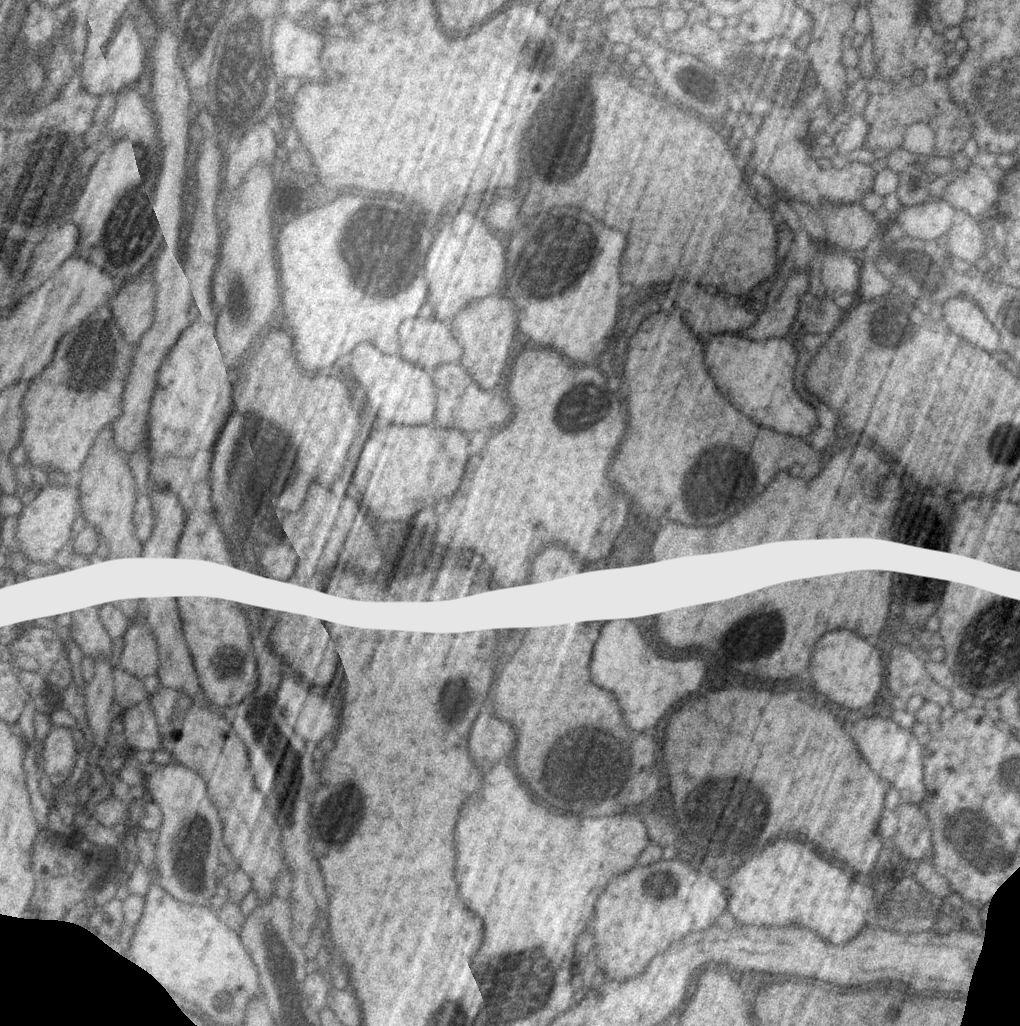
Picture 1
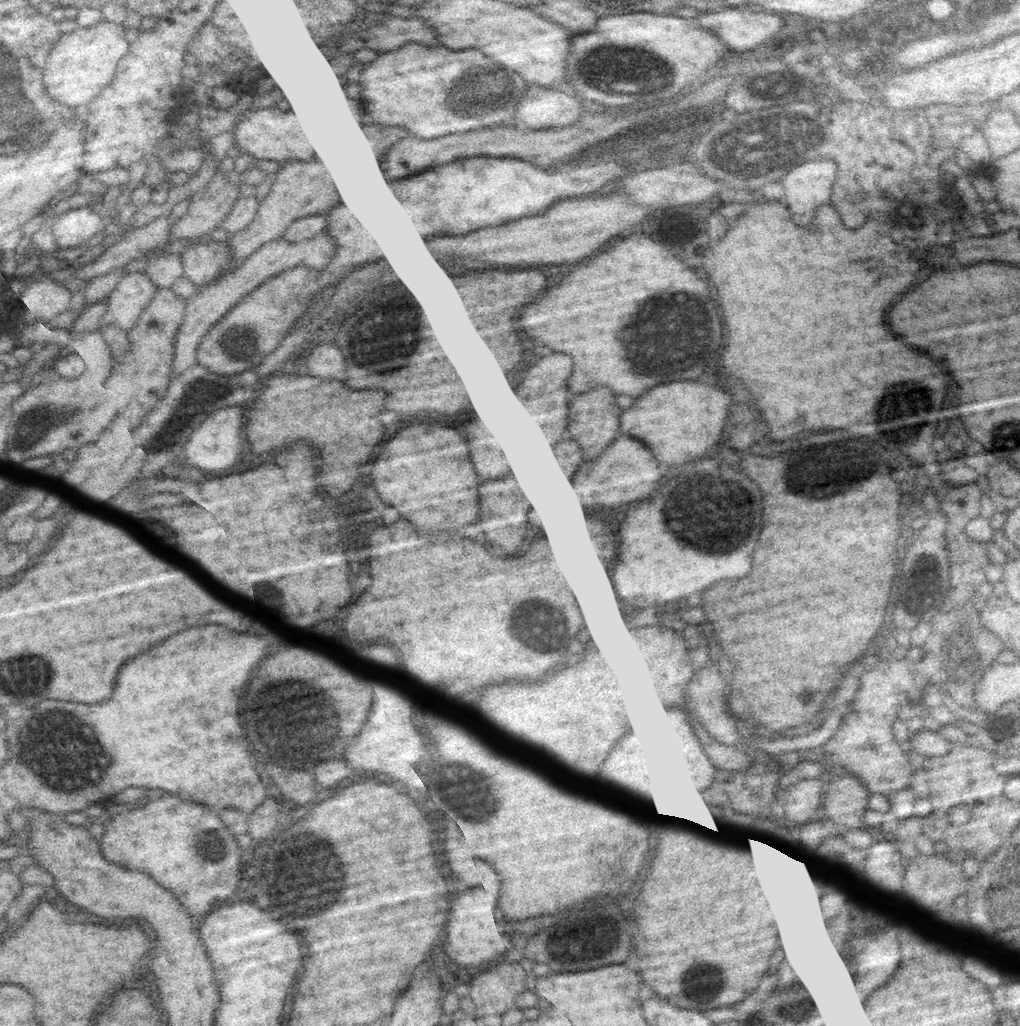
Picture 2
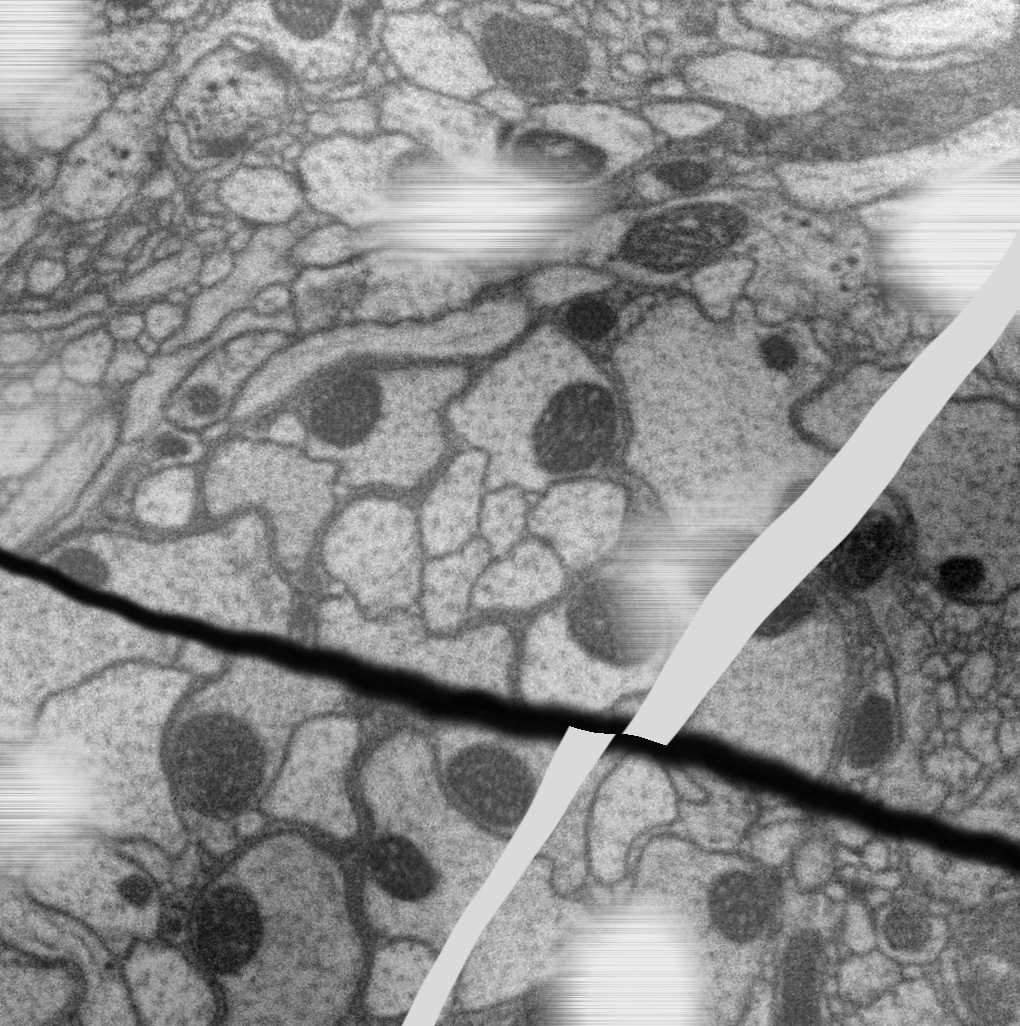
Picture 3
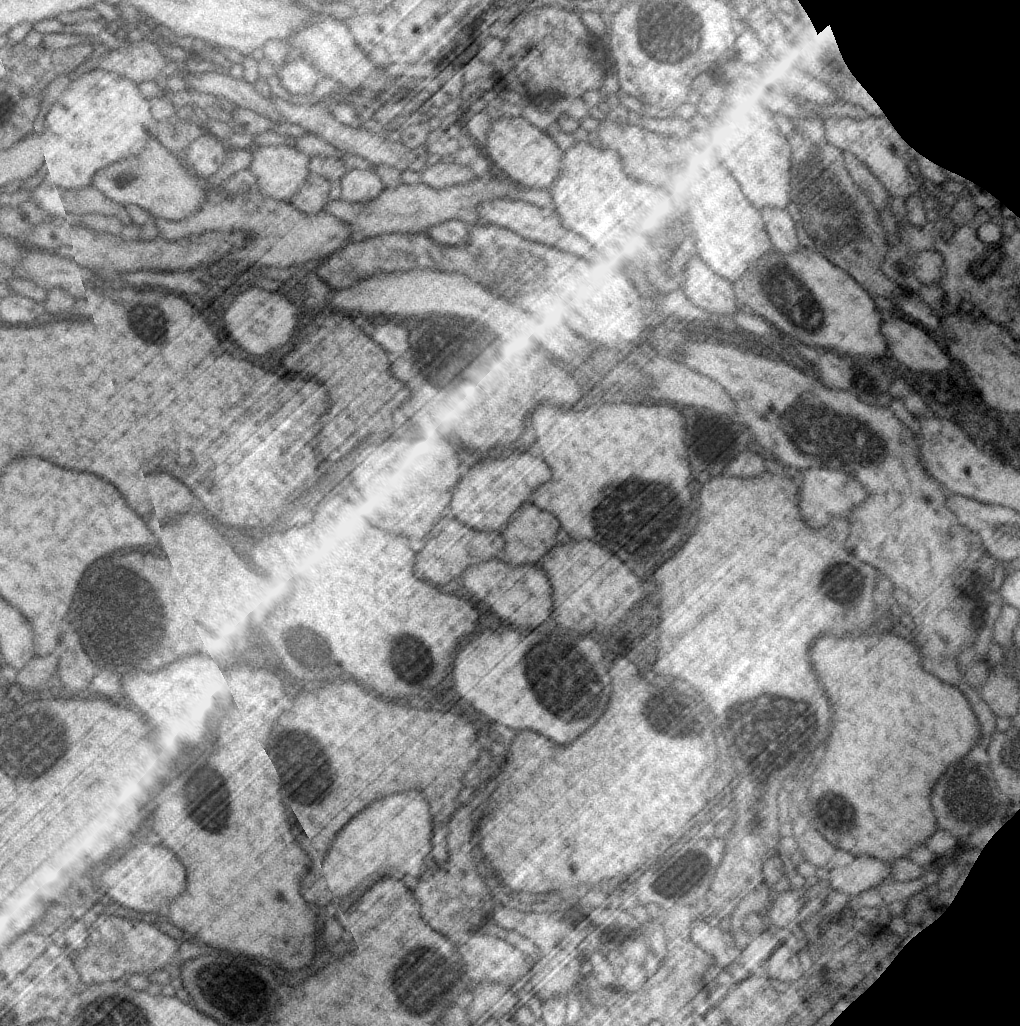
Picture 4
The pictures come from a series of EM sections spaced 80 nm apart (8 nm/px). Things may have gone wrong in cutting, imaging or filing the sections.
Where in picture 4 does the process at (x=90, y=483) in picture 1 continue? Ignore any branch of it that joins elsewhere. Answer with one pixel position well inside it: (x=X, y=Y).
(x=411, y=208)

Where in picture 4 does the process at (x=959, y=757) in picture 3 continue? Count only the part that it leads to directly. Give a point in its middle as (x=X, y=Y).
(x=717, y=944)

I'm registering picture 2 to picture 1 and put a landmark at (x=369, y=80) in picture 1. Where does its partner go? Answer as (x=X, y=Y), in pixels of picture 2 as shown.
(x=820, y=258)

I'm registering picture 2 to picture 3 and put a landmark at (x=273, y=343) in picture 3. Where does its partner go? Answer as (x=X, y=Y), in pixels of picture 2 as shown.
(x=305, y=280)

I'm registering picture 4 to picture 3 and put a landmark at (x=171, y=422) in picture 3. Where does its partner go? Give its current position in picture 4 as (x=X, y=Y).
(x=310, y=269)

